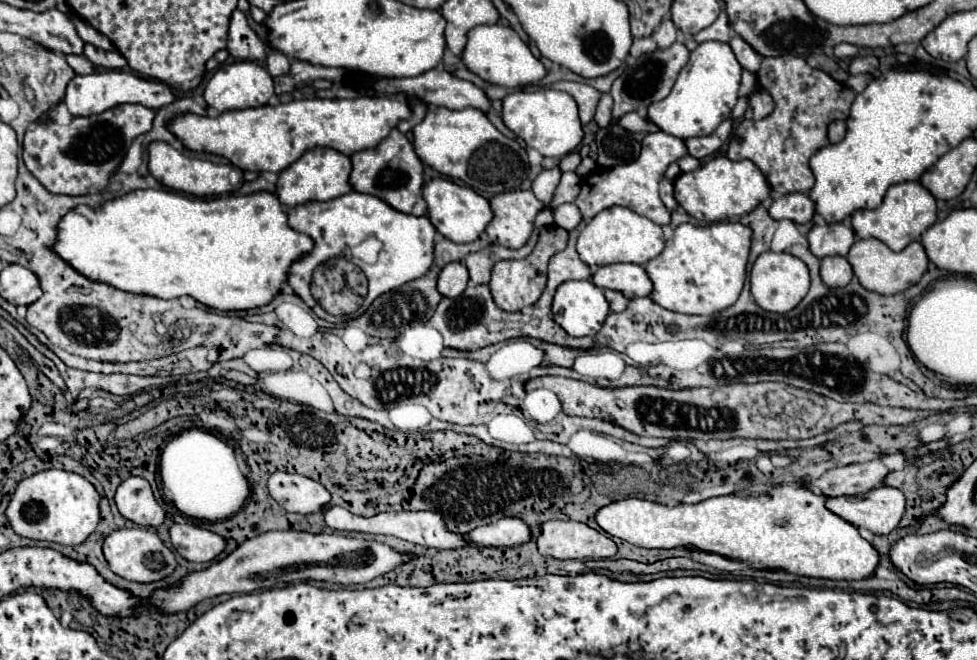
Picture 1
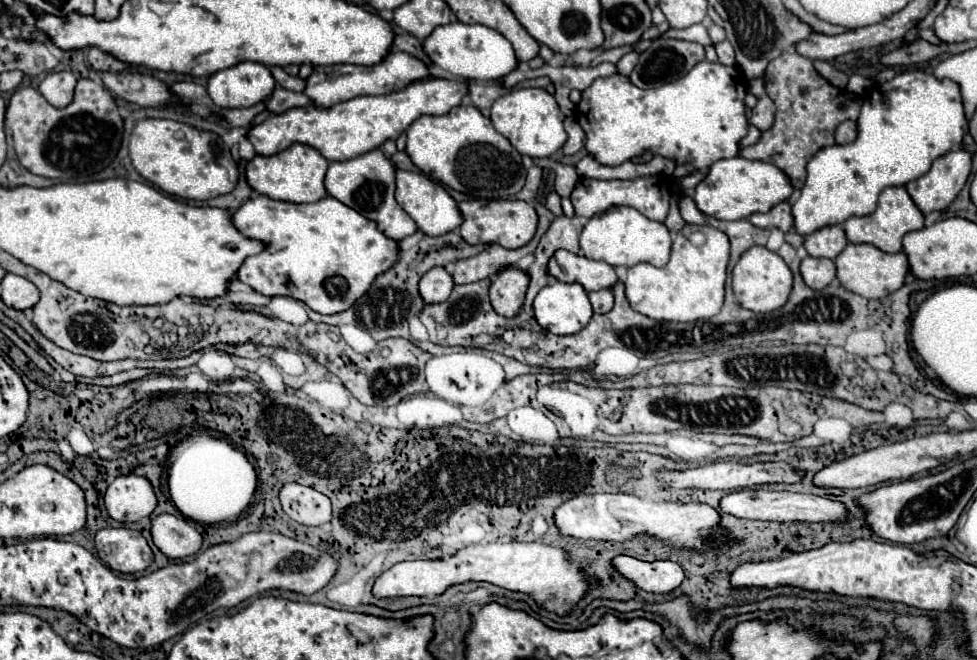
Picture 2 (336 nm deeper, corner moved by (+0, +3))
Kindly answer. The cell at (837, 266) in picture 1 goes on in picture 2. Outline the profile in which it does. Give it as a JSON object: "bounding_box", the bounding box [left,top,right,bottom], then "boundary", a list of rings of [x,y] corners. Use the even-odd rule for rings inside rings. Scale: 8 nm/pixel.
{"bounding_box":[801,257,835,289],"boundary":[[[805,257],[801,261],[801,275],[811,289],[823,289],[835,279],[835,263],[831,259]]]}

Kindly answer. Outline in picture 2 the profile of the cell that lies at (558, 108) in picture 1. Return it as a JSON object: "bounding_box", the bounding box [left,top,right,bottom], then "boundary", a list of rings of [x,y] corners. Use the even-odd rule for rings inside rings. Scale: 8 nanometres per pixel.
{"bounding_box":[491,89,567,157],"boundary":[[[511,89],[503,97],[499,97],[491,107],[493,127],[505,135],[511,145],[529,157],[551,157],[555,155],[563,143],[567,141],[567,133],[563,129],[563,113],[551,93],[545,89]]]}

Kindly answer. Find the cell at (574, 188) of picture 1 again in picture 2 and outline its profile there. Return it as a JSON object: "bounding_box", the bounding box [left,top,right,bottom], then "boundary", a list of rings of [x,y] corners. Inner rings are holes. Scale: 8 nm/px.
{"bounding_box":[459,199,537,249],"boundary":[[[473,199],[461,201],[459,209],[463,213],[463,223],[459,227],[461,237],[471,245],[491,245],[497,243],[505,249],[519,249],[527,245],[537,231],[537,211],[519,199]]]}

